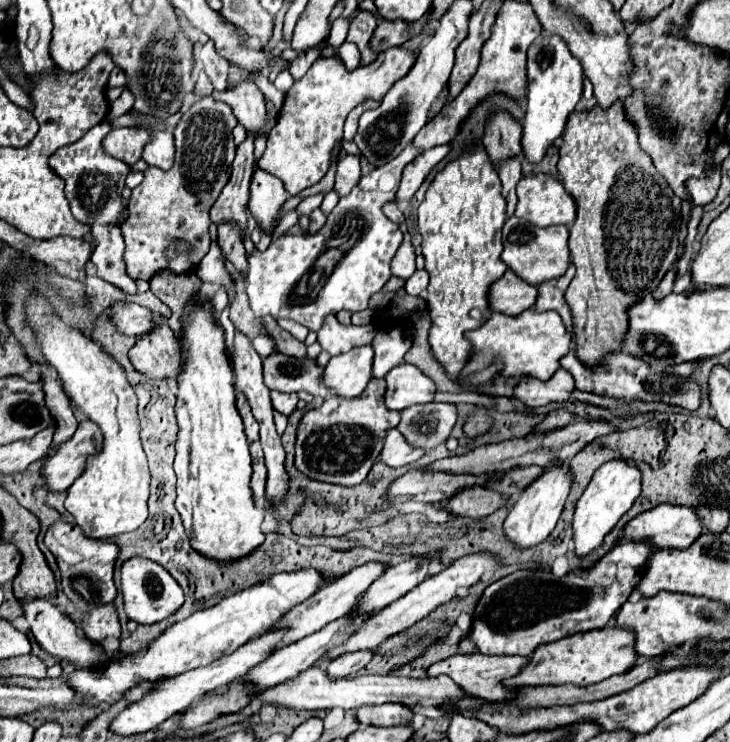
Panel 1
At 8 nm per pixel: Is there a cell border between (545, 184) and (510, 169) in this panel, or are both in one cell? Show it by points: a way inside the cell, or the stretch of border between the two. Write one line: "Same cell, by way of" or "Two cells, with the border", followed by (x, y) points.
Two cells, with the border (514, 216), (514, 211), (517, 205), (516, 185), (520, 182), (520, 179), (523, 176)

